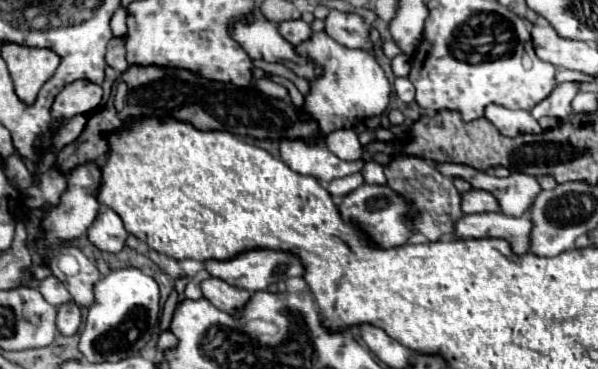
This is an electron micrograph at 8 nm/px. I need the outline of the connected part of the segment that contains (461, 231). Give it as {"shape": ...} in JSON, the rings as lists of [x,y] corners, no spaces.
{"shape":[[[501,212],[465,214],[453,226],[455,238],[503,238],[511,244],[515,254],[525,254],[529,250],[529,232],[529,218],[513,218]]]}

